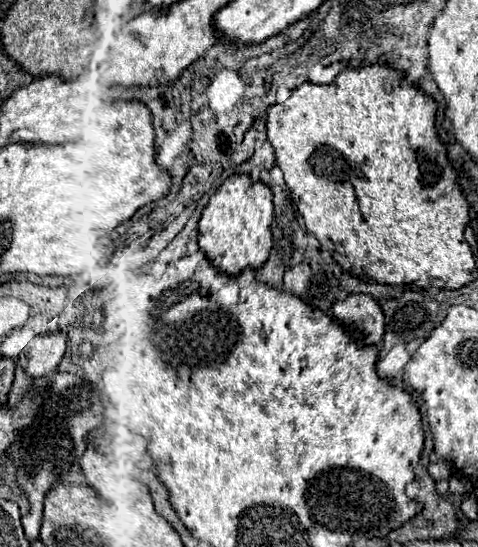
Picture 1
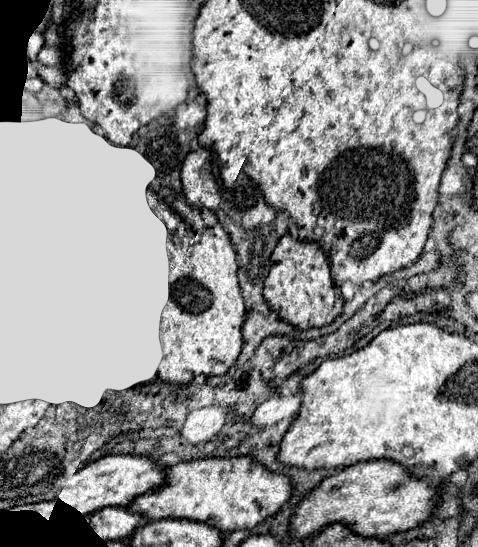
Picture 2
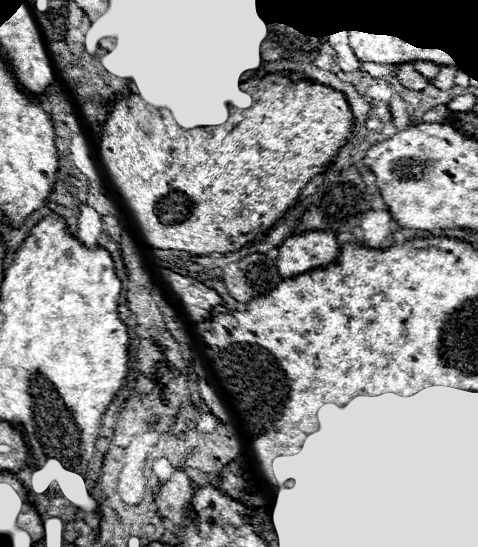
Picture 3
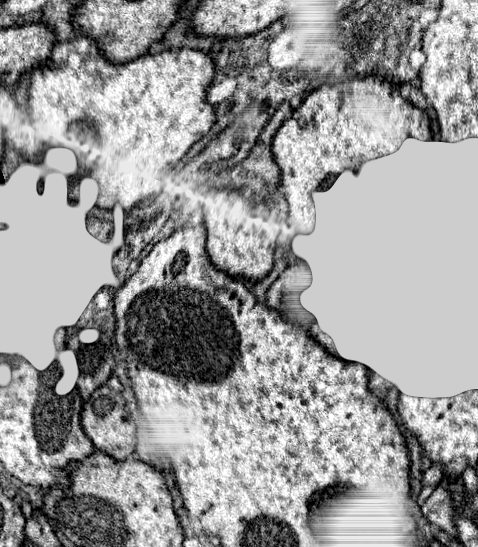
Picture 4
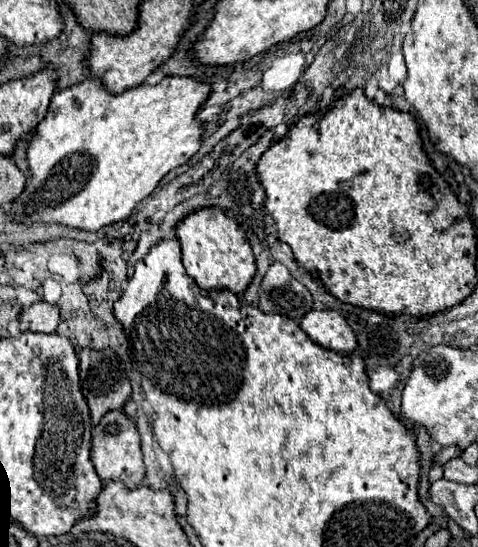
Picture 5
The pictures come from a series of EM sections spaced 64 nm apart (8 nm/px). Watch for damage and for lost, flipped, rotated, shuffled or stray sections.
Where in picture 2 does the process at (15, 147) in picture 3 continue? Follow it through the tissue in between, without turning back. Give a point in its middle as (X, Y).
(225, 493)

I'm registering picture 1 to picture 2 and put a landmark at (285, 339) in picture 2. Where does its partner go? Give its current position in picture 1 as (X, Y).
(236, 164)

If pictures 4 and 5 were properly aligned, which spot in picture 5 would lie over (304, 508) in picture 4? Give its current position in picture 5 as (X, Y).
(313, 534)

